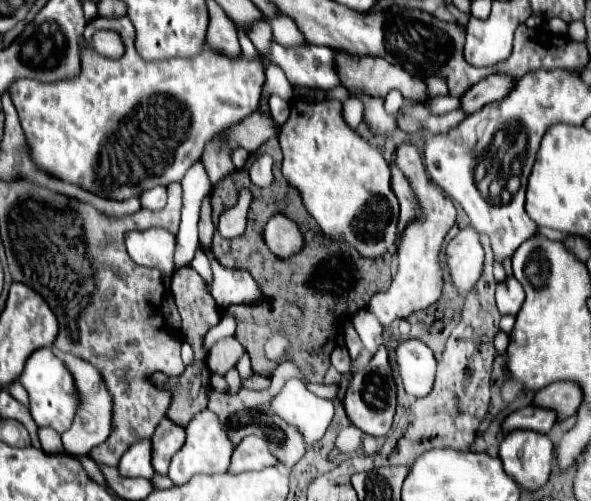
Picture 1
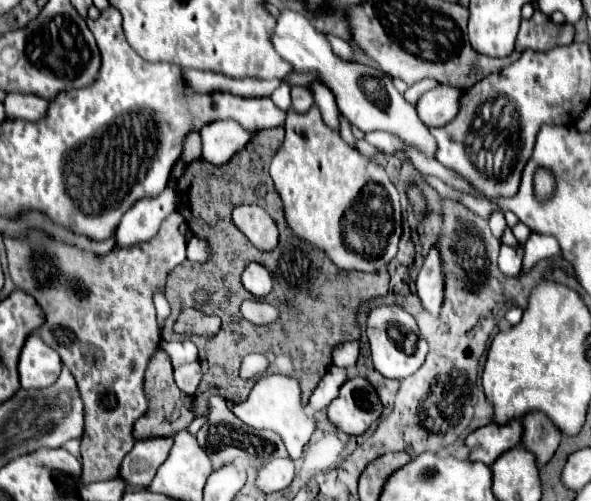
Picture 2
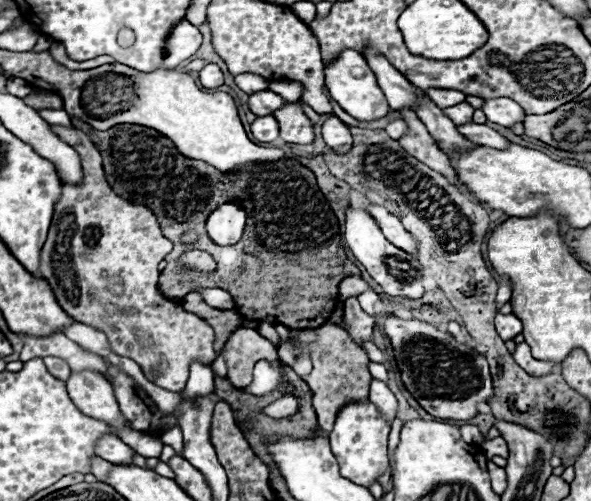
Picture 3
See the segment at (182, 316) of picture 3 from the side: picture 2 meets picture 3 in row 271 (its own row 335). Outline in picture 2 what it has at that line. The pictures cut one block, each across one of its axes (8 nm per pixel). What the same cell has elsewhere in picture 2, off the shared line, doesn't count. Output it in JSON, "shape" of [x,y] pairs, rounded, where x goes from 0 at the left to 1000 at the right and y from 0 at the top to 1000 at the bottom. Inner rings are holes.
{"shape":[[[294,421],[277,439],[267,467],[254,483],[240,483],[223,495],[193,495],[179,511],[159,511],[152,503],[139,503],[132,495],[98,487],[68,463],[51,463],[44,475],[27,475],[27,479],[7,471],[10,507],[14,507],[14,543],[24,571],[61,595],[61,603],[74,623],[74,643],[64,655],[64,671],[102,707],[105,723],[122,743],[135,790],[142,798],[142,870],[135,890],[139,898],[135,958],[142,966],[196,954],[206,914],[227,890],[223,850],[247,822],[250,810],[240,778],[244,739],[254,715],[261,711],[261,703],[267,699],[267,683],[271,695],[277,695],[277,703],[288,711],[291,731],[299,735],[294,737],[293,750],[301,774],[303,750],[313,750],[313,733],[320,731],[321,723],[335,719],[335,699],[328,683],[321,679],[281,683],[277,675],[271,679],[267,651],[264,651],[264,621],[271,665],[274,647],[289,623],[277,583],[267,579],[281,571],[284,543],[315,519],[315,475],[301,463],[301,451],[308,443],[311,443],[308,427]]]}

